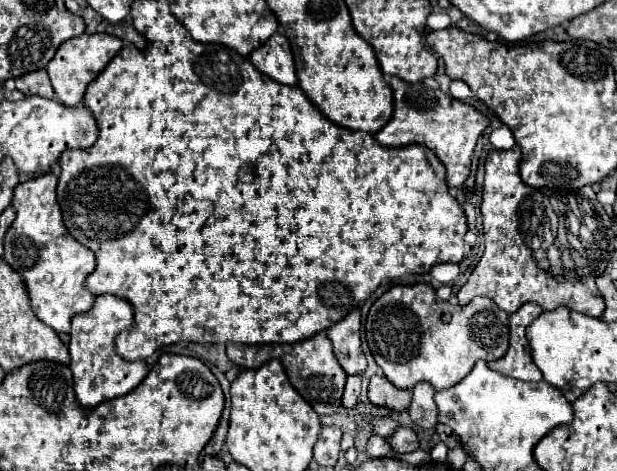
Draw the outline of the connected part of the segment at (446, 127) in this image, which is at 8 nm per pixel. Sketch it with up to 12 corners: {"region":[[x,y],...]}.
{"region":[[390,80],[382,146],[422,144],[462,186],[490,120],[422,82]]}

